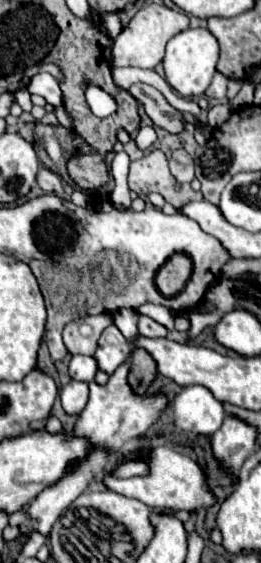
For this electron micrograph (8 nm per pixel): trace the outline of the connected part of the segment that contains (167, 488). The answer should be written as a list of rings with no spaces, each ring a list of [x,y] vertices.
[[[151,446],[147,454],[147,466],[149,474],[145,476],[131,476],[131,478],[115,478],[113,468],[103,470],[103,484],[121,496],[141,500],[147,506],[163,506],[163,508],[175,508],[175,510],[187,510],[193,512],[197,508],[207,508],[215,504],[215,496],[209,492],[205,484],[205,472],[199,468],[199,464],[187,456],[181,454],[169,446]]]

